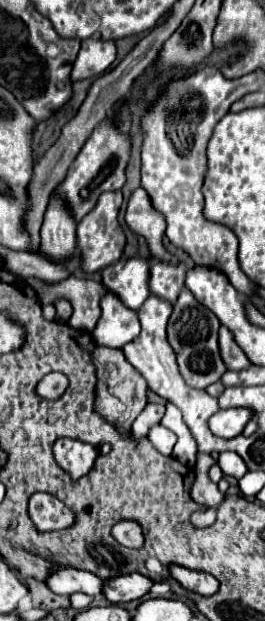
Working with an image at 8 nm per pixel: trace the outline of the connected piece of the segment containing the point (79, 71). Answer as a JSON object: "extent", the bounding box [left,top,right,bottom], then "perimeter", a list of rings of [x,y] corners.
{"extent":[70,36,116,82],"perimeter":[[[92,36],[90,40],[82,40],[82,48],[72,66],[70,80],[78,82],[84,78],[94,78],[106,72],[116,60],[116,44],[114,40],[102,42],[102,36]]]}

